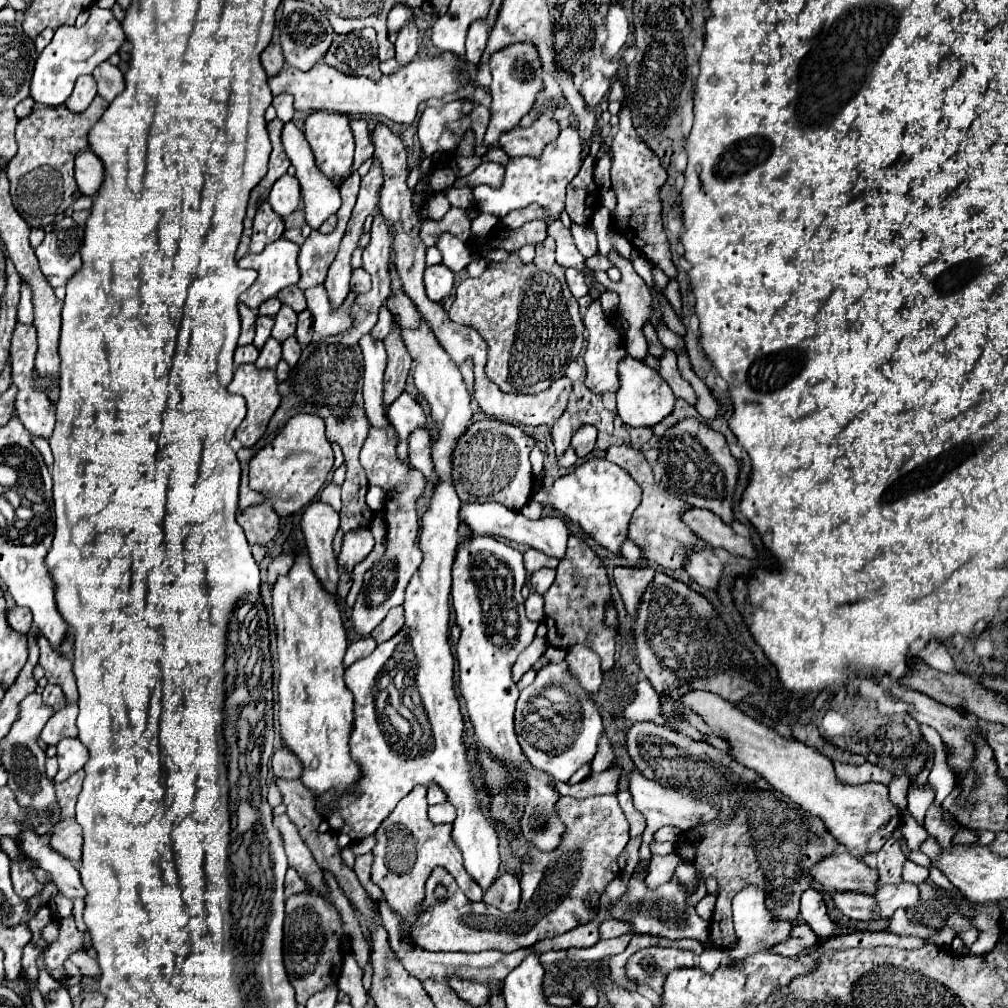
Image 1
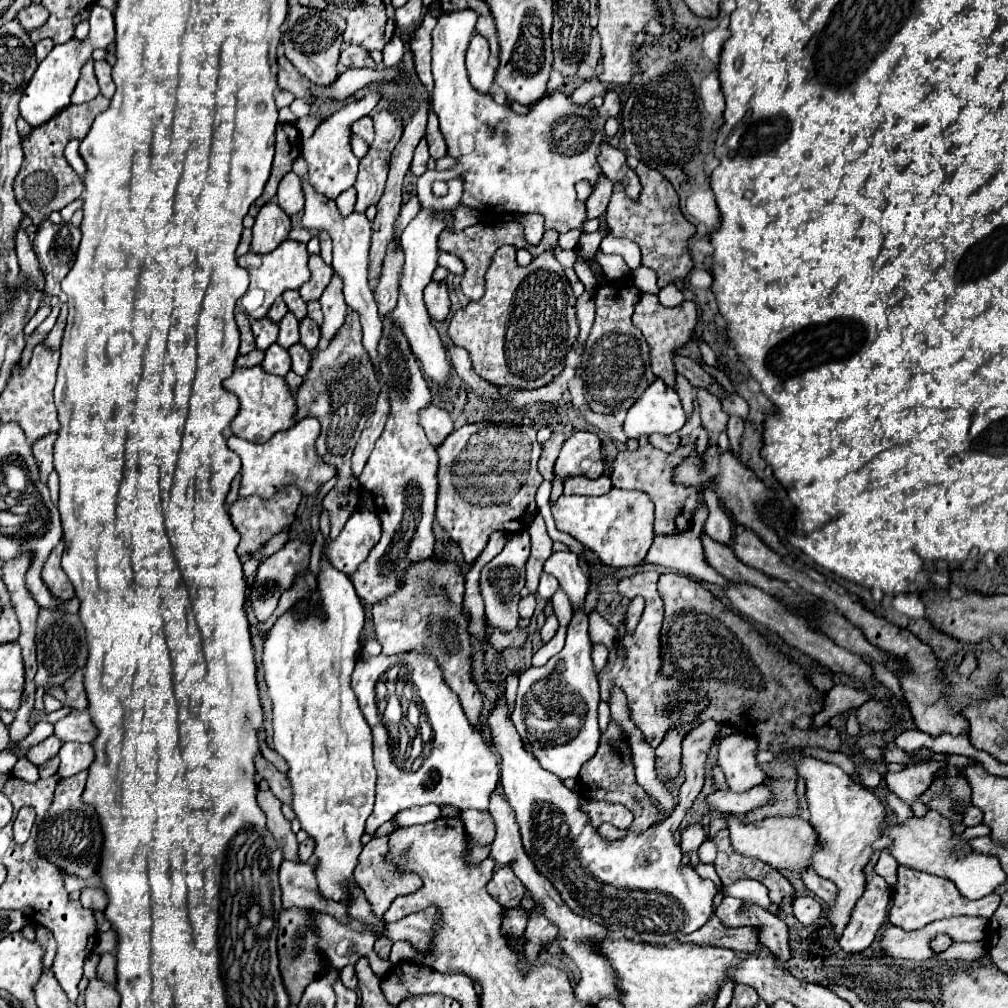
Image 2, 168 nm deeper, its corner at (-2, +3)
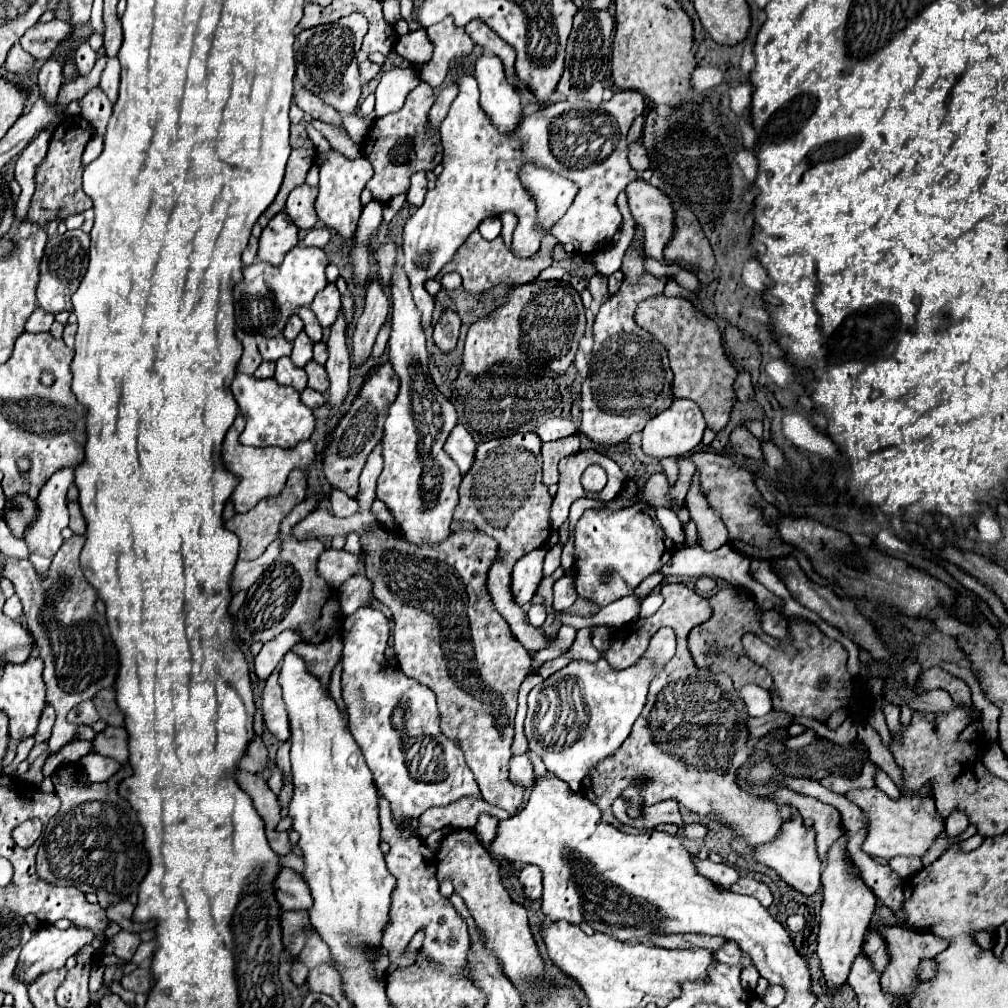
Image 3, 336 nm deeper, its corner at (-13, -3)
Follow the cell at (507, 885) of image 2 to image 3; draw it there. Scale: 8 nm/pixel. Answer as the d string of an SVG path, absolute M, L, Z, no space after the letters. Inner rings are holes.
M525 866L519 872L519 880L523 882L525 890L527 890L527 898L531 900L539 900L541 898L541 890L543 890L543 874L539 870L539 866Z

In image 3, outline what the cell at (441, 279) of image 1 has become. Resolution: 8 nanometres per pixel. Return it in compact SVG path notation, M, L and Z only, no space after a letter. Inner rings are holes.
M445 310L445 314L439 318L433 332L433 342L443 354L449 354L455 348L459 340L459 326L459 316L453 310Z

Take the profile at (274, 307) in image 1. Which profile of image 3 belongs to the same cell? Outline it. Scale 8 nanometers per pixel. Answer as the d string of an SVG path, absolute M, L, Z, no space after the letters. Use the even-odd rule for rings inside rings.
M293 314L293 316L291 316L291 322L289 322L289 324L285 326L285 330L283 330L283 336L285 336L289 342L293 342L301 330L303 330L303 322L301 322L301 318L299 318L297 314Z

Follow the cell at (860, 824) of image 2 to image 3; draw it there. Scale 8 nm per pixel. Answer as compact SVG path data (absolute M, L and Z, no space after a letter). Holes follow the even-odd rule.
M847 832L831 848L831 854L825 862L825 872L821 876L823 906L821 906L821 920L817 934L817 956L821 960L823 980L831 992L837 992L847 982L851 966L857 954L861 952L863 934L869 930L877 902L871 888L863 880L851 876L849 864L845 860L845 844L847 844Z

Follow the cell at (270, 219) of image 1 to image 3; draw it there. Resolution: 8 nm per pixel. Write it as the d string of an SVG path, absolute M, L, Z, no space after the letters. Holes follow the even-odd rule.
M279 212L261 232L257 258L261 262L277 266L283 262L283 256L297 244L297 240L297 226L287 218L285 212Z

